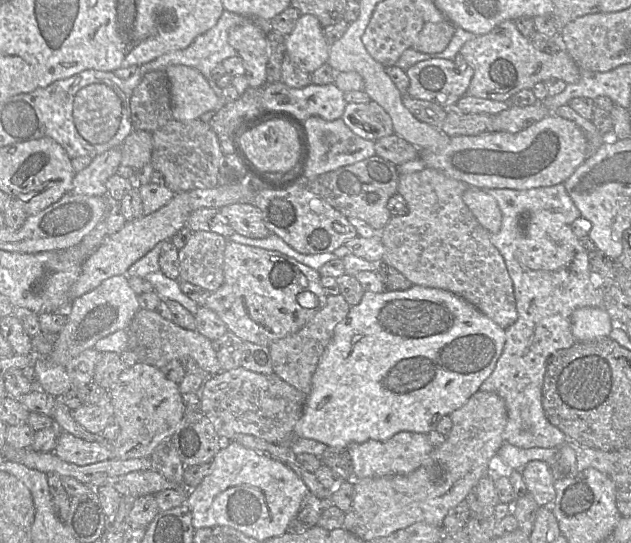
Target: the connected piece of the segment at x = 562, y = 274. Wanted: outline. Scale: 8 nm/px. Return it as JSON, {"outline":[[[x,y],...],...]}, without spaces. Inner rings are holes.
{"outline":[[[558,184],[550,187],[540,187],[528,190],[511,190],[511,189],[481,189],[488,192],[499,207],[501,213],[501,227],[495,234],[490,234],[491,244],[498,250],[502,256],[507,272],[513,284],[514,297],[516,302],[517,319],[516,321],[505,329],[505,344],[503,351],[496,363],[496,366],[492,374],[482,383],[479,390],[481,392],[492,392],[499,395],[505,402],[507,410],[507,423],[503,432],[503,441],[514,447],[521,449],[531,448],[555,448],[562,445],[566,440],[566,436],[556,427],[551,425],[545,417],[545,413],[542,407],[542,388],[544,375],[547,366],[547,360],[556,352],[561,349],[571,347],[575,342],[575,338],[571,331],[571,315],[572,313],[582,307],[603,307],[603,294],[606,288],[597,286],[600,282],[598,279],[593,279],[591,282],[590,275],[593,273],[590,271],[587,251],[583,249],[579,244],[579,239],[571,231],[571,225],[574,220],[580,217],[578,209],[575,207],[571,198],[567,194],[563,184]]]}

